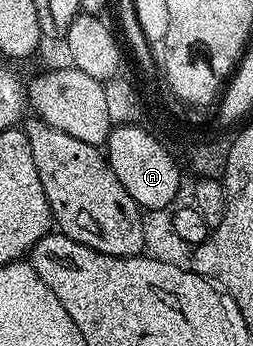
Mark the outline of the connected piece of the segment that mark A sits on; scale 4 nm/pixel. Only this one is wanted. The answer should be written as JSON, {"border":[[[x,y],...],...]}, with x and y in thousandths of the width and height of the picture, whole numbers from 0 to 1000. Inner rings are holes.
{"border":[[[553,355],[486,358],[435,379],[423,408],[431,477],[439,491],[455,491],[455,514],[486,526],[486,549],[534,572],[557,604],[664,604],[715,543],[715,497],[632,402],[581,416],[557,410],[557,367]]]}

